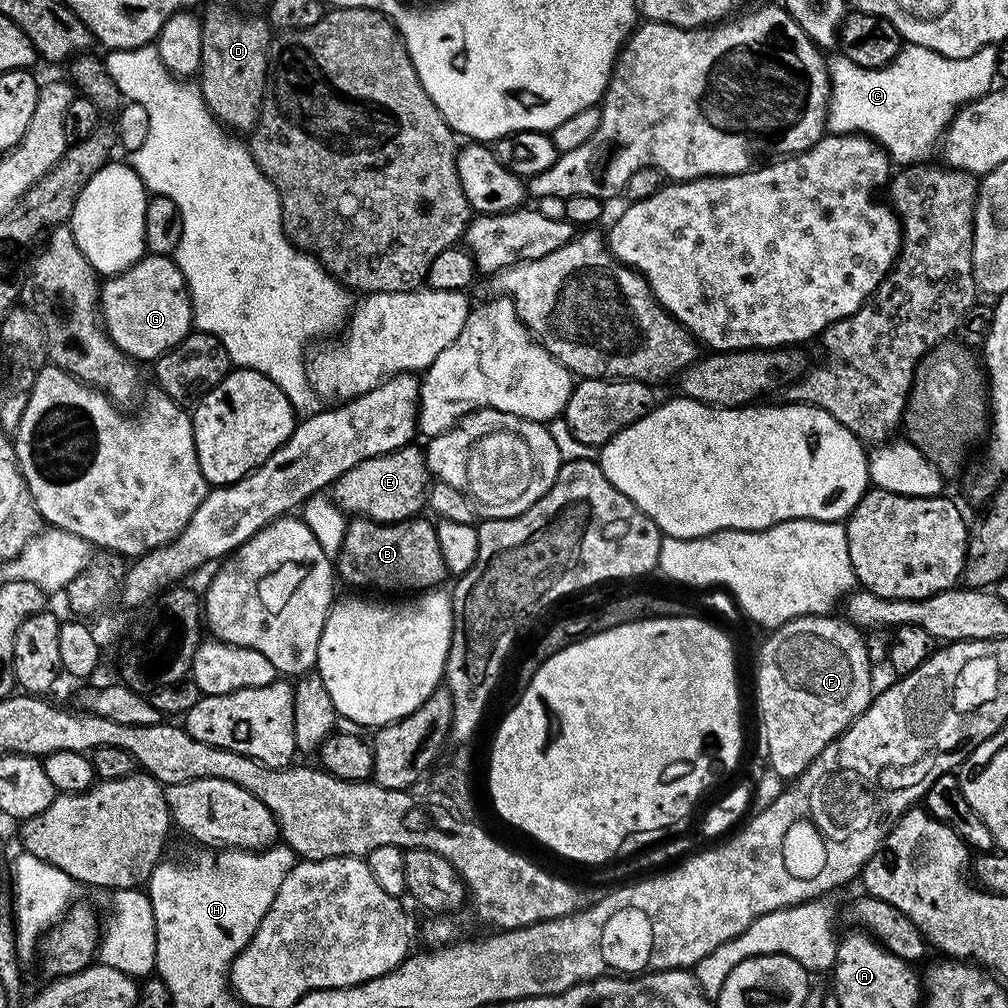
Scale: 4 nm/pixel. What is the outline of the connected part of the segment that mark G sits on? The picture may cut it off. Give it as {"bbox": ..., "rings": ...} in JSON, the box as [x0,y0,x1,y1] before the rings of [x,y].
{"bbox":[100,254,194,362],"rings":[[[145,254],[124,272],[107,277],[100,285],[100,314],[114,346],[137,362],[154,362],[181,344],[194,328],[192,296],[172,256]]]}

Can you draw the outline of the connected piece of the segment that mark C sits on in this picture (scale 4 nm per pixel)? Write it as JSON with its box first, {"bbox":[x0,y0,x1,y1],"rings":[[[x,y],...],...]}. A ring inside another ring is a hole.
{"bbox":[827,43,996,166],"rings":[[[905,43],[900,53],[881,68],[863,68],[843,54],[836,54],[828,60],[828,81],[832,89],[828,99],[827,131],[834,136],[871,136],[887,152],[893,165],[911,166],[928,158],[924,156],[930,155],[932,147],[941,143],[957,112],[971,100],[992,91],[996,79],[995,47],[978,50],[970,58],[946,58],[926,46]]]}

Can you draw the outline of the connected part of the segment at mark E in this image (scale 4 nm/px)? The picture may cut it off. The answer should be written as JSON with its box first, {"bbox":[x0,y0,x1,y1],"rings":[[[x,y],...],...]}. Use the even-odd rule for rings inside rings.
{"bbox":[330,446,430,524],"rings":[[[416,446],[399,448],[390,454],[382,454],[374,458],[366,458],[366,462],[358,462],[354,470],[346,470],[346,474],[338,477],[330,489],[331,499],[341,512],[352,518],[377,520],[380,524],[397,524],[400,520],[411,520],[426,500],[426,493],[430,487],[430,473],[425,453]]]}

